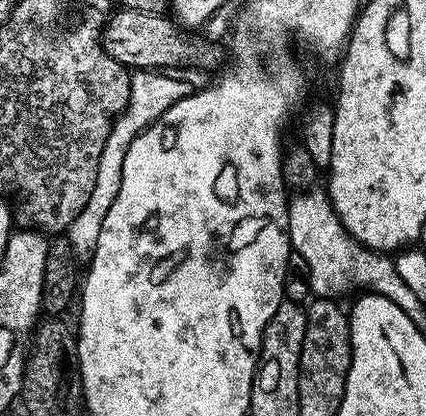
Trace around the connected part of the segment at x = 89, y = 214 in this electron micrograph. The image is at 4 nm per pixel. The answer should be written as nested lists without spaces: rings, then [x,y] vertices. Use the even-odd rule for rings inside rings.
[[[139,70],[130,77],[129,103],[125,105],[125,111],[113,121],[113,127],[107,136],[107,144],[103,144],[103,156],[99,156],[99,172],[95,176],[95,188],[91,192],[91,200],[87,200],[83,212],[75,216],[67,231],[71,248],[78,256],[92,255],[95,244],[99,244],[99,228],[103,228],[103,216],[107,216],[107,208],[111,208],[119,192],[123,156],[131,140],[142,130],[146,130],[159,116],[163,116],[163,112],[167,112],[171,104],[183,100],[191,93],[191,86],[188,86],[183,79],[172,78],[169,74],[172,73]]]

